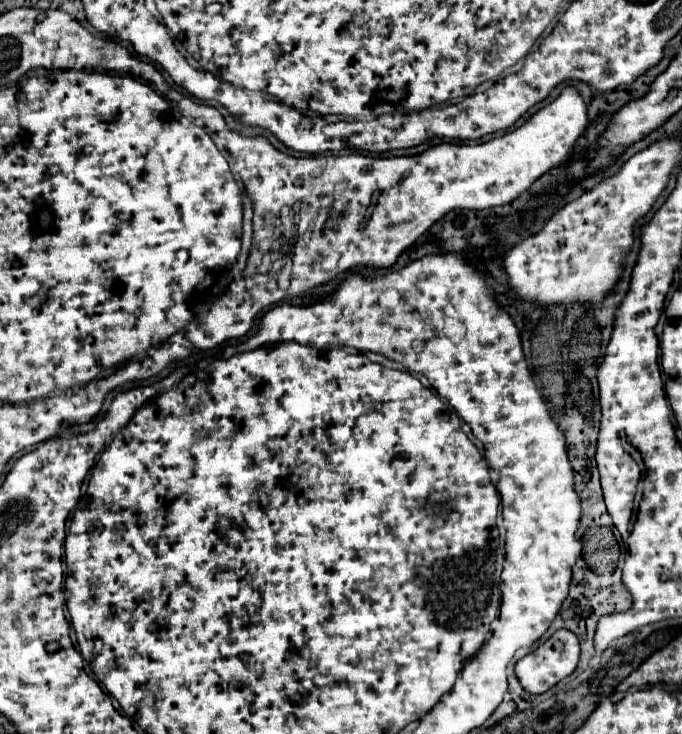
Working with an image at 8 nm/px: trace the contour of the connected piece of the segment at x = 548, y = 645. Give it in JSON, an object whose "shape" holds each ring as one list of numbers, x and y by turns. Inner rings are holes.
{"shape":[[560,629,516,663,516,675,528,693,538,695,568,677,578,665,578,655,578,637,568,629]]}

